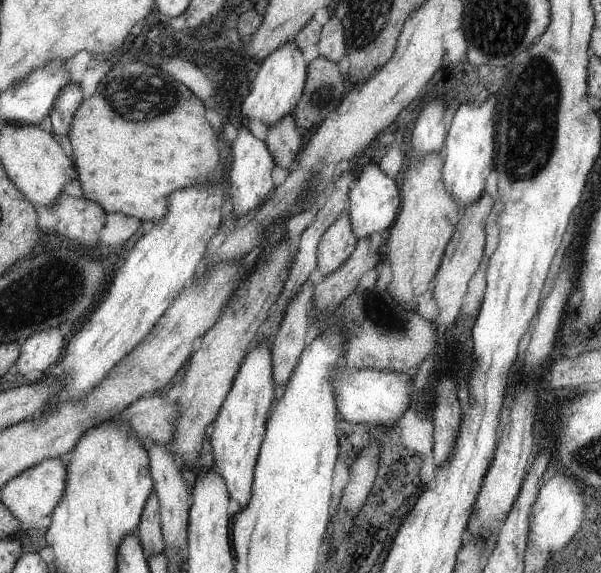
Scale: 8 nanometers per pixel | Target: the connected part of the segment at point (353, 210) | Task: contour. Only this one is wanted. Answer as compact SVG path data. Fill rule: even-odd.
M370 161L359 171L355 188L348 194L348 215L352 219L352 229L358 239L370 238L373 233L382 233L396 222L399 211L399 187L380 165Z

